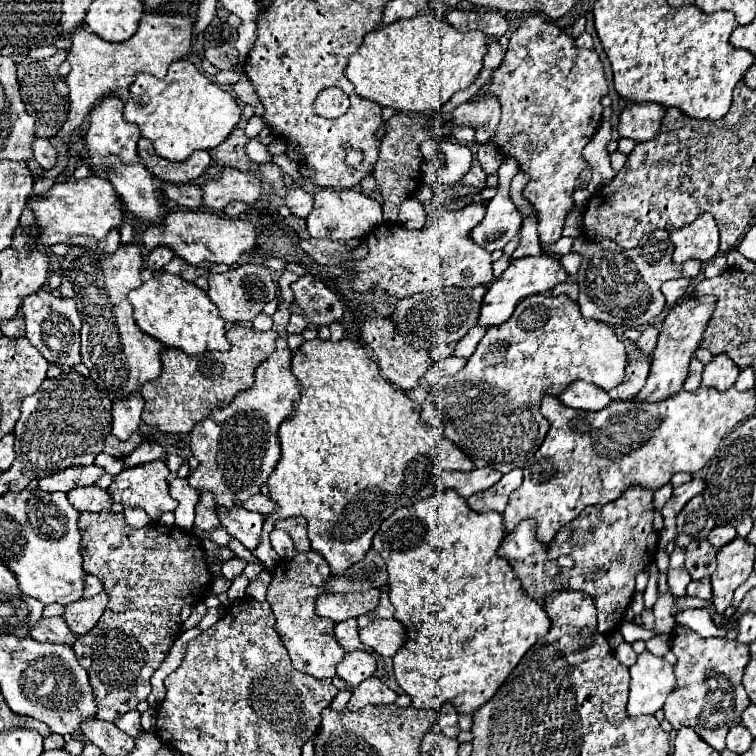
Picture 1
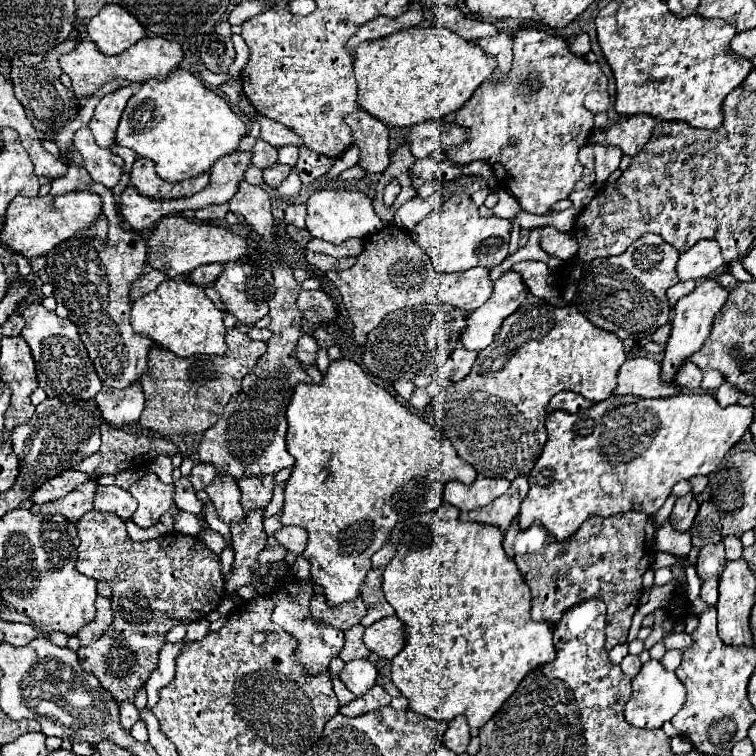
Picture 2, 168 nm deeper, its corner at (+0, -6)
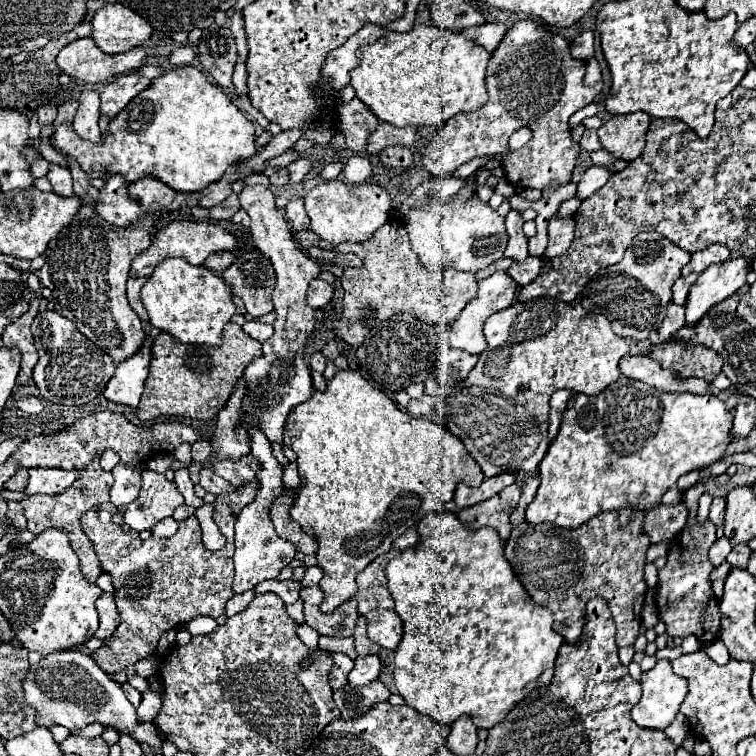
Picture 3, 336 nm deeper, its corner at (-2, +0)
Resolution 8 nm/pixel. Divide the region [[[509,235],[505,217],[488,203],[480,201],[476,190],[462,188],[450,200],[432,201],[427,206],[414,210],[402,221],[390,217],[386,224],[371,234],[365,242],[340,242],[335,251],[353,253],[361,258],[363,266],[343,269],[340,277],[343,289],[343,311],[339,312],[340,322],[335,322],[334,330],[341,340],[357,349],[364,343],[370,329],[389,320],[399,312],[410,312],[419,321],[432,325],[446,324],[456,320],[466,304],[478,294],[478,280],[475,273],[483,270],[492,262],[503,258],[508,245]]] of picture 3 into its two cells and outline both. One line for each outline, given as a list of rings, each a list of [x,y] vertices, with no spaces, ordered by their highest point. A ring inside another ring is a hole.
[[[463,187],[450,200],[432,201],[403,217],[401,222],[406,227],[412,250],[423,266],[434,272],[454,269],[476,273],[503,258],[509,240],[505,217],[480,201],[476,190],[470,188]]]
[[[394,217],[371,234],[365,242],[340,242],[336,252],[353,253],[361,258],[363,266],[343,269],[340,277],[343,289],[343,311],[334,330],[341,340],[357,349],[364,343],[370,329],[389,320],[399,312],[410,312],[419,321],[432,325],[446,324],[456,320],[466,304],[478,294],[475,273],[447,269],[434,272],[423,266],[411,248],[405,225]]]

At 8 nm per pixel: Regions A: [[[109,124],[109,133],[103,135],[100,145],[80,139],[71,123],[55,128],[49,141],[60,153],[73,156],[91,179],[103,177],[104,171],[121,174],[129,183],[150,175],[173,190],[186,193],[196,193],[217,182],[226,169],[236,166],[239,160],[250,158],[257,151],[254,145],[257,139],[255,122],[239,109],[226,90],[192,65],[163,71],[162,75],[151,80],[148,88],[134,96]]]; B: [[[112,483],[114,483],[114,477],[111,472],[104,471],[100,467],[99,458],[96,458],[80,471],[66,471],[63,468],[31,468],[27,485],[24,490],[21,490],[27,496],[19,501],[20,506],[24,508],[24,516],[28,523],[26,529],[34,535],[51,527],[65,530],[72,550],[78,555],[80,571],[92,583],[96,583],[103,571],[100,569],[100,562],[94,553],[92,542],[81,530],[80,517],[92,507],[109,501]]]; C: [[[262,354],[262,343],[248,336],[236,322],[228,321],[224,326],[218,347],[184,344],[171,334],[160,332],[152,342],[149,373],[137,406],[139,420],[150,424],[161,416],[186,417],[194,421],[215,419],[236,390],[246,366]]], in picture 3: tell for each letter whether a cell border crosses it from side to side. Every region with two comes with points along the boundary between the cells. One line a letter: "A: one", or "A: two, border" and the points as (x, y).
A: one
B: two, border (79, 471), (73, 483), (59, 493), (52, 495), (32, 494), (27, 496)
C: one

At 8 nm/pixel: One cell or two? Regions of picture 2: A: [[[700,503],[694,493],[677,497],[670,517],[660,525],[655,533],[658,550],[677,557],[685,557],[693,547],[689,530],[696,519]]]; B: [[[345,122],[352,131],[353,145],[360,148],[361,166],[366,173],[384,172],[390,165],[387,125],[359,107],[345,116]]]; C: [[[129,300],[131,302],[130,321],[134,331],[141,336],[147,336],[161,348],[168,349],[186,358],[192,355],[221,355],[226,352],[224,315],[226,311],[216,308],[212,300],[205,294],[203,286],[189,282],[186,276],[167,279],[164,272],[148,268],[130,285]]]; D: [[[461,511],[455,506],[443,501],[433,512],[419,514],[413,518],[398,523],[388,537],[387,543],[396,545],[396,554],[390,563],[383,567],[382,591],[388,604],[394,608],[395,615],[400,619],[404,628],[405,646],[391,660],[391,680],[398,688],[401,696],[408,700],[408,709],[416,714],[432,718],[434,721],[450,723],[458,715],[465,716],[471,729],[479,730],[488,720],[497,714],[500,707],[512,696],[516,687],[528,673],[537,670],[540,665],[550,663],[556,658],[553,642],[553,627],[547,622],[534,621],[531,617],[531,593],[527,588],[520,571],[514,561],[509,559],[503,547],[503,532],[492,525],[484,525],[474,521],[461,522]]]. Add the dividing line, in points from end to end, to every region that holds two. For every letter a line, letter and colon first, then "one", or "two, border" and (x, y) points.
A: two, border (669, 518), (668, 521), (674, 528), (680, 532), (688, 533)
B: one
C: two, border (167, 279), (164, 279), (152, 291), (140, 295), (131, 303)
D: one

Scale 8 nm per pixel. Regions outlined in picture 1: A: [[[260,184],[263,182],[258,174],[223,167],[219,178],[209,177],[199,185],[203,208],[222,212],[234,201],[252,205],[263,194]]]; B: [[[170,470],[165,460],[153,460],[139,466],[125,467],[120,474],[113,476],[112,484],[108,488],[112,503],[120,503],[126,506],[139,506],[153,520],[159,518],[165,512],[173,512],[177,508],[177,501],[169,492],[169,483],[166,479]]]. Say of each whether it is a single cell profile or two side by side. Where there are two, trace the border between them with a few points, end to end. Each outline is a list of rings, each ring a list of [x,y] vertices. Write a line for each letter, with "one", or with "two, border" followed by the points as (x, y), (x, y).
A: one
B: one

